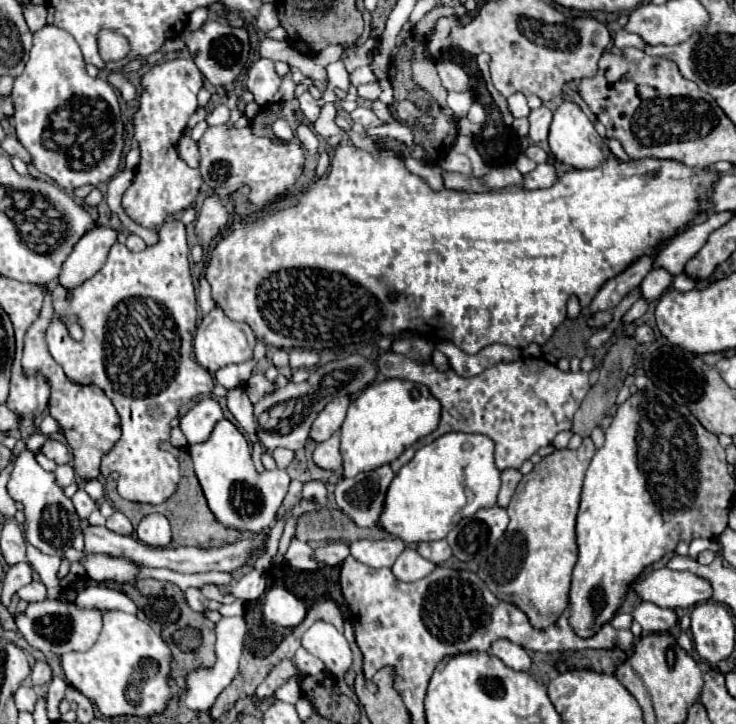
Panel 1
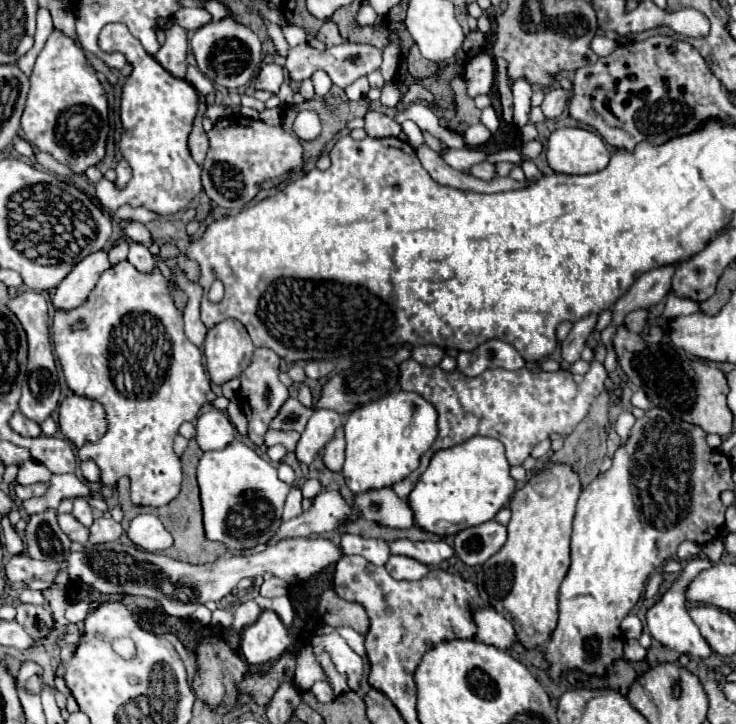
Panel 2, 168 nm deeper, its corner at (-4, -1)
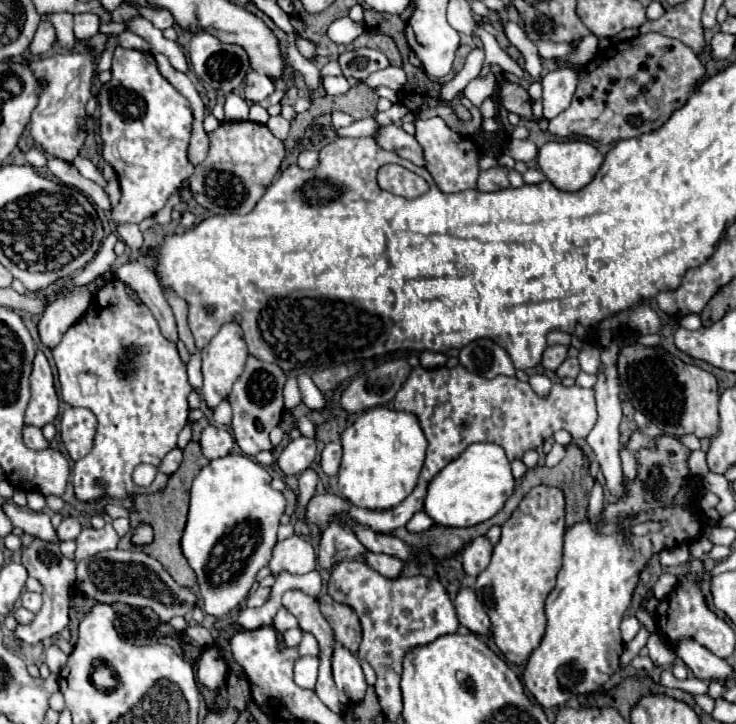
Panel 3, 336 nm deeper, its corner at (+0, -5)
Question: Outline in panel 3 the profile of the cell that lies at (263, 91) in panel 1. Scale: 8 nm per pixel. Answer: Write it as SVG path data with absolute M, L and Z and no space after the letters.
M254 70L248 72L248 76L246 76L246 88L244 88L246 100L260 102L266 96L270 96L272 92L274 92L274 82L272 82L270 76L260 74L260 72L254 72Z

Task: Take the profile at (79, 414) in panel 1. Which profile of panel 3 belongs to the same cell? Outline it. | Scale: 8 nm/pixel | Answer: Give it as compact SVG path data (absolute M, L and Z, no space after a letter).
M66 408L60 418L60 436L72 460L80 460L92 448L96 416L88 408Z

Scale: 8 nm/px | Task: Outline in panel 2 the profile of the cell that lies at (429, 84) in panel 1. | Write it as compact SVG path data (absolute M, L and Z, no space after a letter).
M454 78L450 84L452 84L452 90L456 94L456 118L450 122L444 120L442 126L448 130L454 130L456 134L464 134L470 126L480 122L480 110L476 108L474 100L468 96L464 78Z

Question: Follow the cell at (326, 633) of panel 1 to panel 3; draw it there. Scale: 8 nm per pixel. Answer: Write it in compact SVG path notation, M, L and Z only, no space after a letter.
M342 644L334 646L332 652L332 674L338 690L346 694L352 702L360 702L366 692L364 672L360 668L358 658L346 650Z

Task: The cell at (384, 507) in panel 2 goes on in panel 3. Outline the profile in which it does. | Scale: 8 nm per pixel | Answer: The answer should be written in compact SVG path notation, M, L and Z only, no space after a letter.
M416 512L416 514L410 518L410 522L406 524L406 528L408 528L410 532L424 532L424 530L428 530L430 526L434 526L434 522L430 520L430 516L428 516L426 512Z

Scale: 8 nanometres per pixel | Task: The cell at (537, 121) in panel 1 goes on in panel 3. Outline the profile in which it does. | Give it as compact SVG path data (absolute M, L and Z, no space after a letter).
M558 68L542 78L542 88L544 88L542 104L546 120L552 120L570 106L570 100L576 90L576 80L578 72L574 68Z

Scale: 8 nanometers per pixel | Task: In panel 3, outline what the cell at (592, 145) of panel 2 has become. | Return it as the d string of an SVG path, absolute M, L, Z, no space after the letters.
M552 140L538 150L538 164L544 176L560 190L584 188L600 170L604 156L584 140Z

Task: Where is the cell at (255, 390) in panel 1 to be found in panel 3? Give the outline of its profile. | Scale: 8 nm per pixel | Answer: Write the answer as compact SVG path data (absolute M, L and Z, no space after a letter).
M248 356L244 372L236 380L236 384L228 396L232 410L234 410L234 418L232 418L234 438L246 456L256 456L260 450L272 450L268 432L274 426L278 426L280 416L284 412L284 406L282 406L284 382L286 382L286 376L278 364L268 364L254 356Z

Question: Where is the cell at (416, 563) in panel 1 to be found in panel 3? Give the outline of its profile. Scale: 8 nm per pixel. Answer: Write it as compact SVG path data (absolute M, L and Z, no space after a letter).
M368 552L366 564L370 568L374 568L378 574L386 576L386 578L398 578L402 574L402 570L404 570L404 562L394 558L394 556L388 556L388 554L372 554L372 552Z

